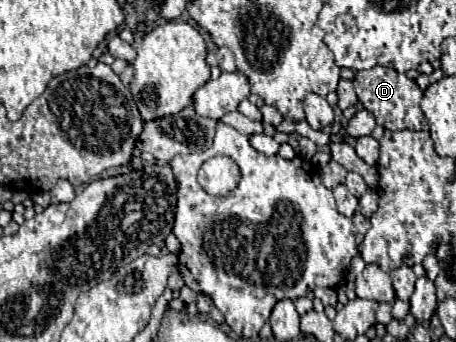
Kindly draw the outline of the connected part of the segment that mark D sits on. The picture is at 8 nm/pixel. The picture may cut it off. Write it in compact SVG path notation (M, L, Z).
M372 67L366 71L358 71L354 77L354 89L362 105L374 113L376 123L382 125L384 129L412 129L412 131L426 131L428 123L424 119L424 113L420 109L420 99L424 91L416 85L416 81L408 79L402 73L396 73L390 67Z

